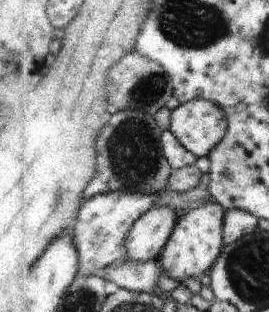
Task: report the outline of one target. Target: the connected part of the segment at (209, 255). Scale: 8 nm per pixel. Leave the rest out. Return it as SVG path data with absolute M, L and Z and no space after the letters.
M219 202L185 212L159 258L165 274L182 283L193 276L198 278L209 273L226 247L224 228L227 215L227 209Z

